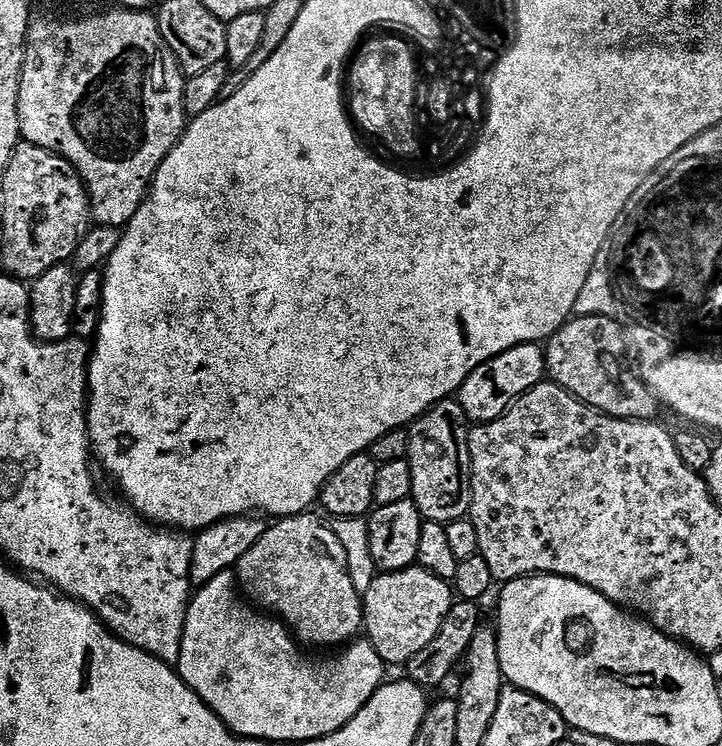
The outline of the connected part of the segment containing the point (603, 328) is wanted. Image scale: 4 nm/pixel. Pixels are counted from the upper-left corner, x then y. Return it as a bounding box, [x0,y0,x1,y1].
[546,314,658,420]

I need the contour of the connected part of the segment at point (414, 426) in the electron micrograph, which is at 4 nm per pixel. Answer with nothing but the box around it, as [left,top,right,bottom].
[408,398,472,525]

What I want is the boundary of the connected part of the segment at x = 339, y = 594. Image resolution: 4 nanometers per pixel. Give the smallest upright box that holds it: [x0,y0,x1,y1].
[234,515,364,646]

